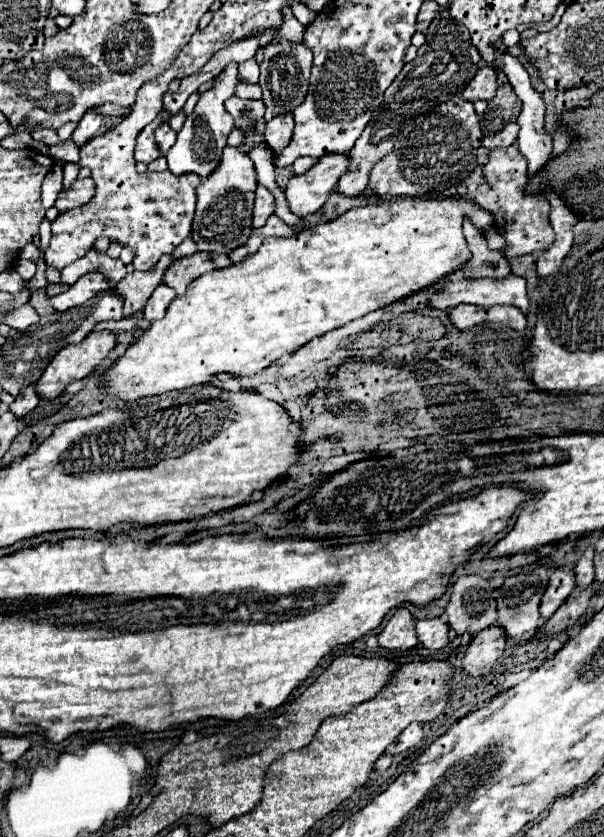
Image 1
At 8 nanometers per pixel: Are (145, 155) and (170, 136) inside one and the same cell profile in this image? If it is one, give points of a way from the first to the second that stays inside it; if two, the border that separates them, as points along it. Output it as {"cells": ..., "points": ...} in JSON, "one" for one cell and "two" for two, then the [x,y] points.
{"cells":"two","points":[[161,156],[160,148],[158,147],[155,138],[155,130],[162,123],[169,121]]}

